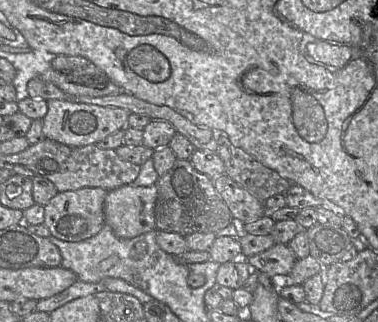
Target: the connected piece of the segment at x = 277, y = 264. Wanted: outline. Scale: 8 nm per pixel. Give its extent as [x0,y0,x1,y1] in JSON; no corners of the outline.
[247,243,297,284]

